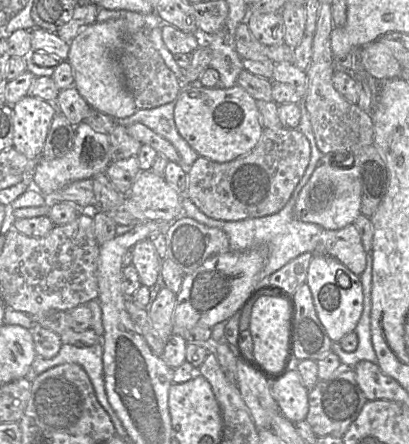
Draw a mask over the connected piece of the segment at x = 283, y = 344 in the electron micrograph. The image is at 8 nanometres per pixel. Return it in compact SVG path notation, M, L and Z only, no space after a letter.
M262 296L254 299L249 330L253 340L251 349L257 361L270 371L283 369L289 361L291 345L291 317L287 302L278 297Z

